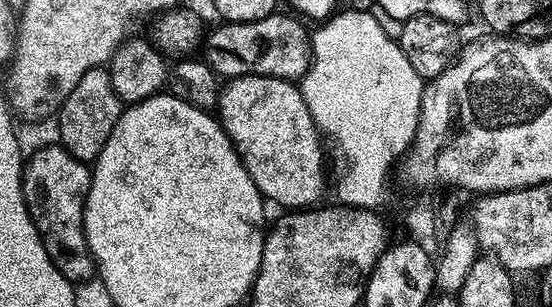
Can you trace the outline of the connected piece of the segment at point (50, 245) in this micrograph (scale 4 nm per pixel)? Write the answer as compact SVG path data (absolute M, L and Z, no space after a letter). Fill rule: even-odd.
M62 146L37 149L29 156L23 170L23 197L29 214L53 266L57 266L64 278L72 282L87 280L90 276L92 279L97 272L83 229L90 185L91 168L77 157L70 156Z

